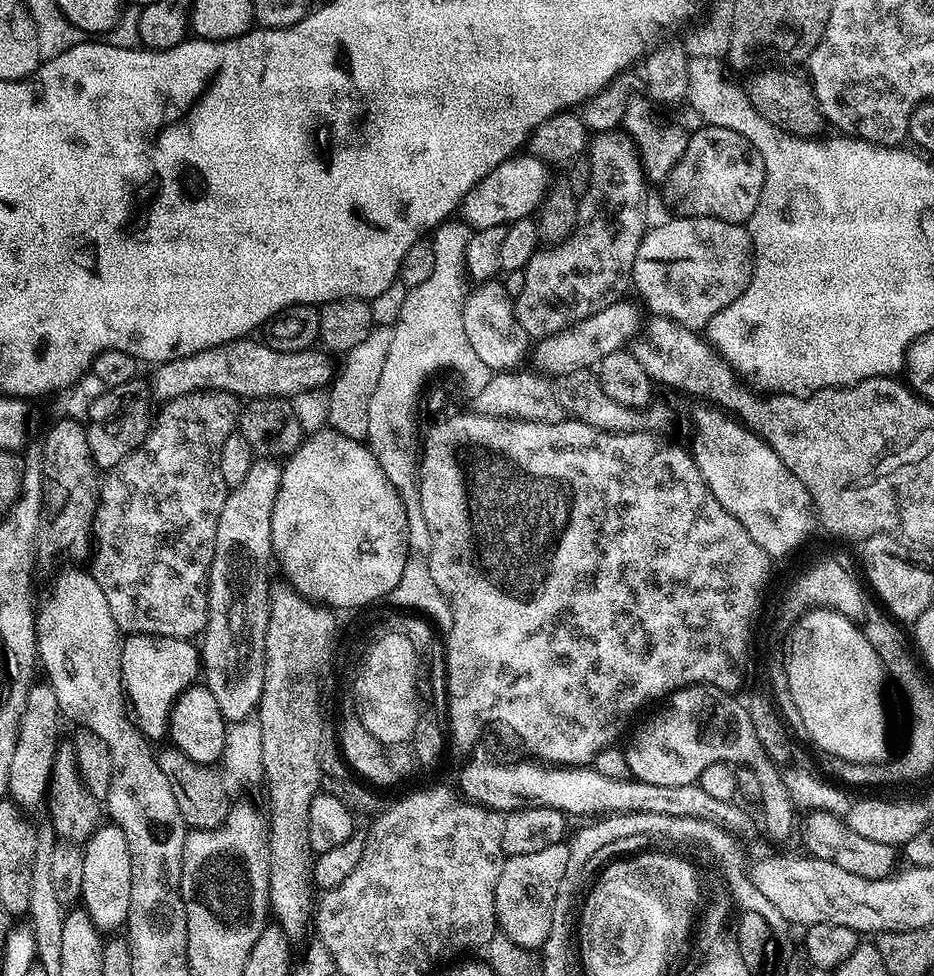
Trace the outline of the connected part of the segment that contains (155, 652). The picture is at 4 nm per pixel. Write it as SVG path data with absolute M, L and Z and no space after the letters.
M129 635L120 646L120 680L124 684L124 694L130 705L131 715L136 721L136 727L149 741L165 739L168 736L168 719L176 700L189 688L197 683L202 672L202 652L195 648L192 640L175 640L169 636L138 636Z

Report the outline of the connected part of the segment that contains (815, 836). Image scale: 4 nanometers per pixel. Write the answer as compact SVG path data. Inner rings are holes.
M813 810L805 816L808 817L804 821L802 819L799 821L798 836L800 832L800 840L804 843L803 851L807 855L818 858L822 862L834 862L834 866L839 866L840 869L849 871L850 874L871 880L889 876L897 867L898 852L893 845L886 842L874 842L871 838L850 830L845 817Z

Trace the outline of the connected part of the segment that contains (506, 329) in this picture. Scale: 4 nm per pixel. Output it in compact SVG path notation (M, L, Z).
M496 278L477 283L474 288L464 297L465 332L470 346L474 346L478 358L482 358L493 373L519 369L528 352L530 337L516 320L513 297L506 294L503 283Z

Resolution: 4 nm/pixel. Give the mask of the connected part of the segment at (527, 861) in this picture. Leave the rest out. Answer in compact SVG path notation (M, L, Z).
M567 843L546 846L535 854L509 856L502 866L496 887L496 922L499 931L523 948L543 949L552 925L554 898L568 876L570 850Z

